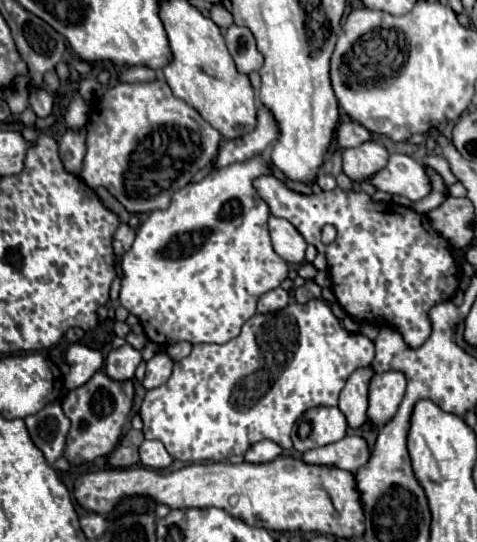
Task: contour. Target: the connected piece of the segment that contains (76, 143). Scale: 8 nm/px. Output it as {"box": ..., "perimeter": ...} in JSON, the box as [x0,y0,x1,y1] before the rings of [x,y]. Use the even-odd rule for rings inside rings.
{"box":[58,130,86,176],"perimeter":[[[68,130],[58,142],[58,152],[64,162],[64,168],[76,176],[80,174],[82,160],[86,156],[86,142],[84,140],[86,140],[86,130],[80,130],[80,132]]]}

